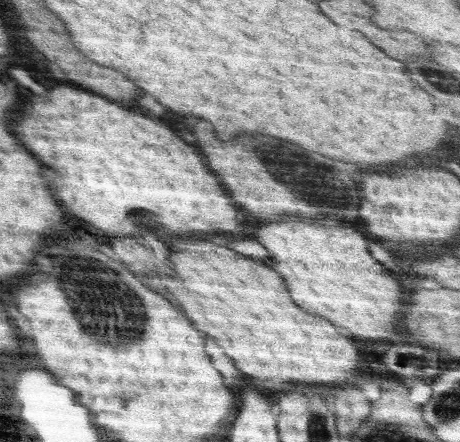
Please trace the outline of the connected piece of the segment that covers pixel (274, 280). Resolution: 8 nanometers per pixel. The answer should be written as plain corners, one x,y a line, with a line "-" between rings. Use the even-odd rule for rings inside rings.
178,239
172,241
172,251
180,255
192,255
192,257
172,257
172,263
178,271
178,279
166,277
168,291
178,299
178,303
184,307
184,313
194,323
196,329
208,333
226,349
226,357
242,369
254,385
262,385
262,389
270,391
286,391
298,385
304,387
336,387
354,383
358,373
358,351
352,345
350,339
342,337
334,325
328,321
314,317
306,311
302,311
288,295
286,283
280,275
270,271
268,267
254,263
250,257
242,253
234,253
230,249
218,247
210,241
194,241
194,239

